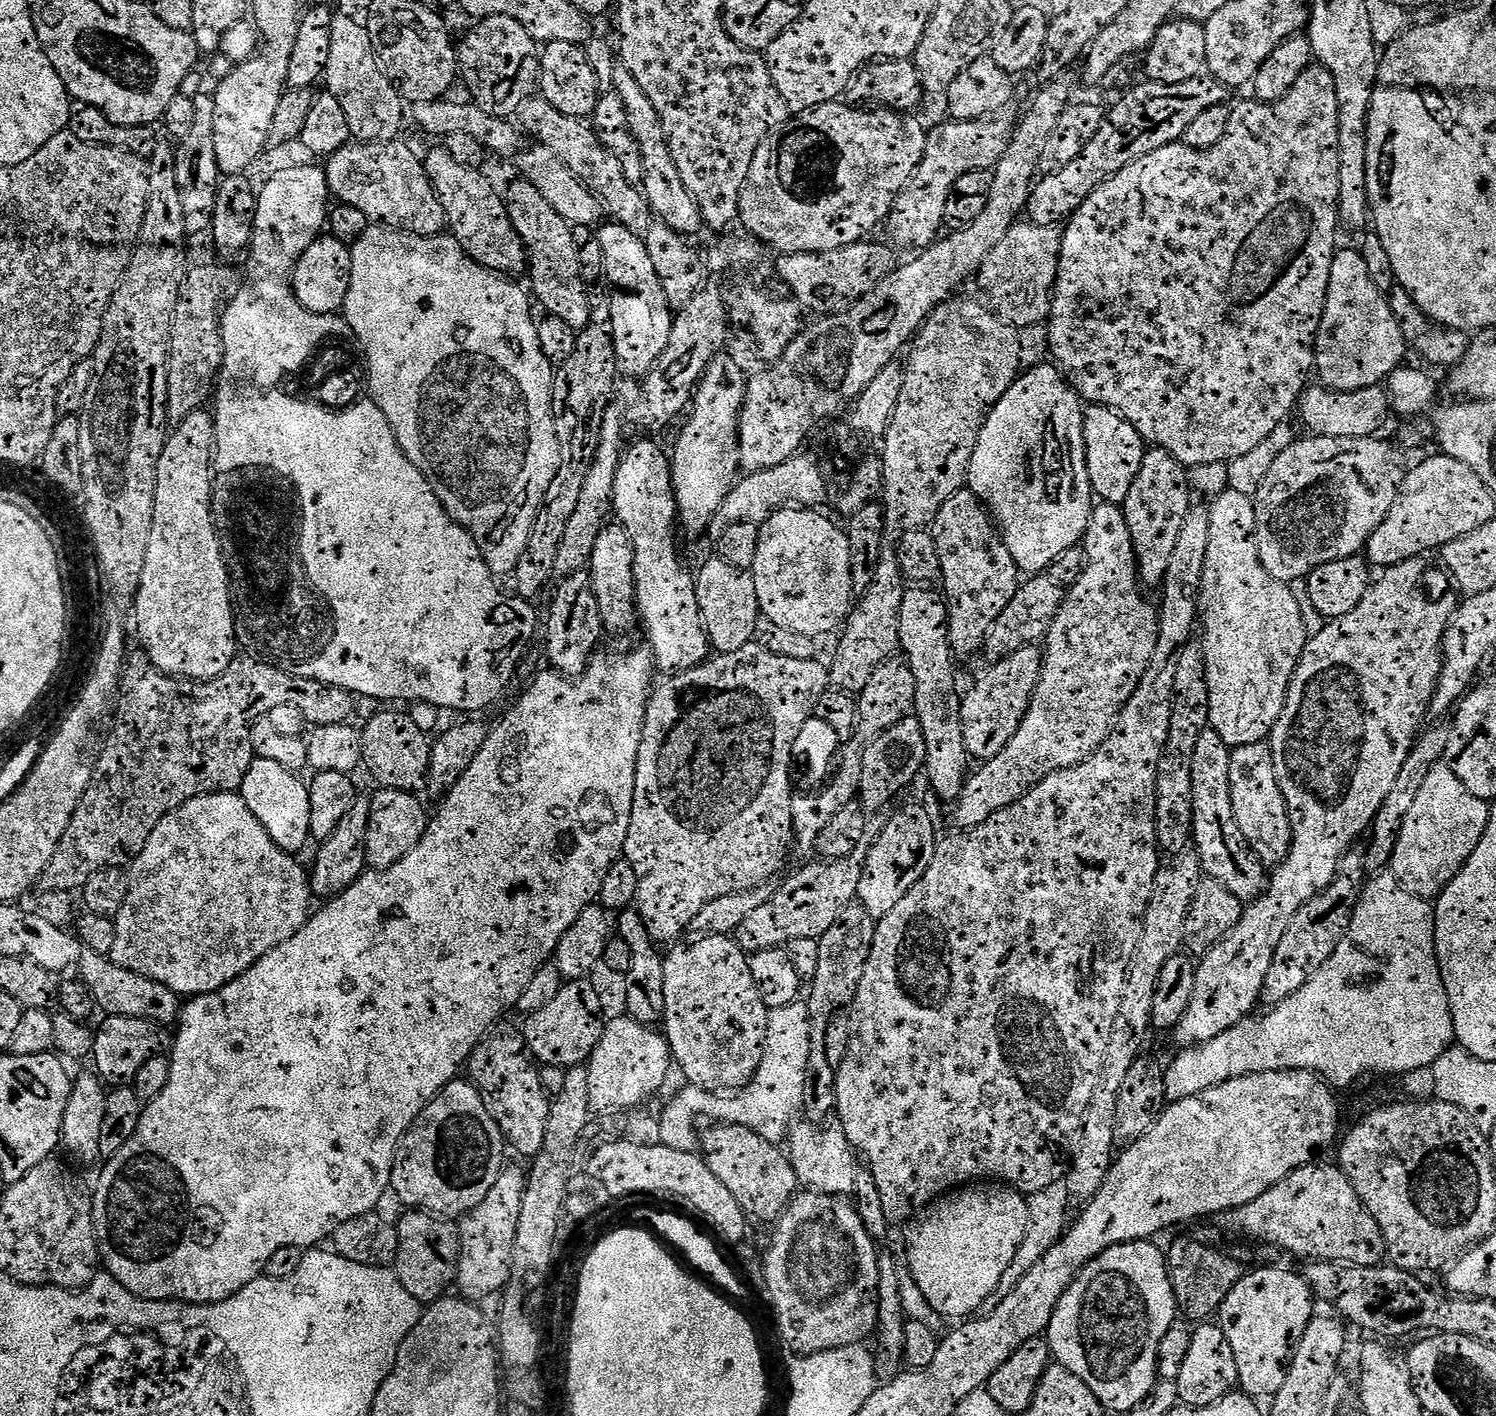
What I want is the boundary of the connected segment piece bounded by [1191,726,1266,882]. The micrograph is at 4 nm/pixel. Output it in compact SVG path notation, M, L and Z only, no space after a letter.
M1212 727L1198 734L1192 759L1192 839L1194 851L1200 860L1201 873L1209 880L1260 880L1266 876L1265 865L1252 853L1252 847L1244 841L1242 830L1234 818L1234 806L1230 802L1230 758L1232 753L1226 742Z

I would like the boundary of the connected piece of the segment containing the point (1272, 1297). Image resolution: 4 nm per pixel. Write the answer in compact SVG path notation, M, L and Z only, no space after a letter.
M1284 1268L1245 1271L1229 1290L1218 1313L1218 1323L1236 1363L1238 1388L1248 1398L1271 1398L1288 1373L1289 1360L1304 1331L1314 1319L1314 1297L1303 1275Z

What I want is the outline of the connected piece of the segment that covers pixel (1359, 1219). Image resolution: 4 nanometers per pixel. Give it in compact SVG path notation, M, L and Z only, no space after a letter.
M1320 1163L1294 1170L1254 1202L1227 1213L1229 1226L1236 1232L1245 1232L1252 1240L1301 1256L1304 1262L1334 1260L1337 1264L1379 1265L1386 1253L1378 1222L1374 1222L1342 1169L1335 1163Z

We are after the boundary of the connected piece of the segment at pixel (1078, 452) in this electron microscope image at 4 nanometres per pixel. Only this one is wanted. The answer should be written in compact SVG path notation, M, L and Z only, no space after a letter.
M1051 363L1044 364L1041 368L1032 368L1016 377L1016 381L1010 386L1010 390L1006 390L1006 394L992 408L992 413L986 418L986 422L982 426L982 430L978 434L978 442L974 446L974 454L970 458L970 466L968 467L968 479L966 487L973 492L977 498L984 503L984 507L988 509L1002 539L1006 550L1010 550L1010 554L1014 558L1017 569L1024 574L1044 574L1049 570L1048 567L1055 562L1059 556L1064 556L1072 547L1079 545L1084 538L1084 531L1088 528L1088 520L1092 516L1094 507L1094 493L1092 483L1088 477L1086 470L1086 450L1084 449L1084 408L1082 401L1076 394L1076 389L1068 383L1067 379L1062 375L1059 367L1053 366Z

